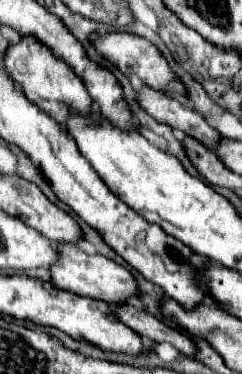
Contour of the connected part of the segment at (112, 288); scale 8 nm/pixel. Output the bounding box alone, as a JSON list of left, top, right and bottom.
[49,244,137,304]

